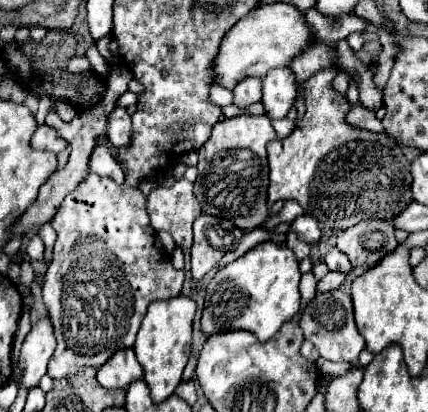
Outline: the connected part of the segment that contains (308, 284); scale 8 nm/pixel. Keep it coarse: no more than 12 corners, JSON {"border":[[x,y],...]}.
{"border":[[312,273],[302,275],[302,305],[316,297],[316,279]]}

